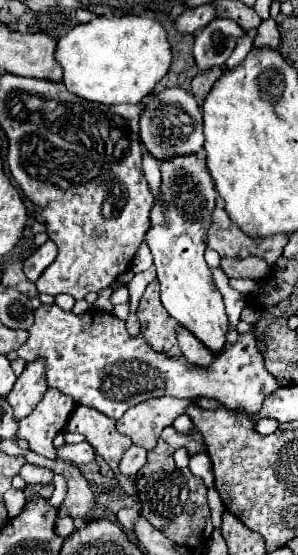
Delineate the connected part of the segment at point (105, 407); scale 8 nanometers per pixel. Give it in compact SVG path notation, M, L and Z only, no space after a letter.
M42 305L40 309L34 311L34 319L36 319L34 325L28 329L30 339L18 349L18 357L28 359L28 361L44 357L48 387L54 387L54 389L74 397L74 401L78 405L94 407L112 419L120 419L136 403L146 401L150 397L162 397L162 393L176 397L176 399L210 397L210 399L216 399L216 401L228 405L232 411L240 411L240 415L254 417L254 413L258 413L258 409L262 407L262 401L266 401L266 397L270 397L270 393L276 393L278 389L282 389L280 381L276 381L276 377L266 371L264 359L256 349L256 335L254 333L244 333L238 339L238 343L226 345L224 353L210 367L196 367L192 363L188 363L184 357L170 359L170 357L166 357L166 353L154 351L144 341L142 335L130 339L124 321L120 321L112 313L102 313L102 311L90 309L84 315L74 315L74 313L62 311L58 305Z

